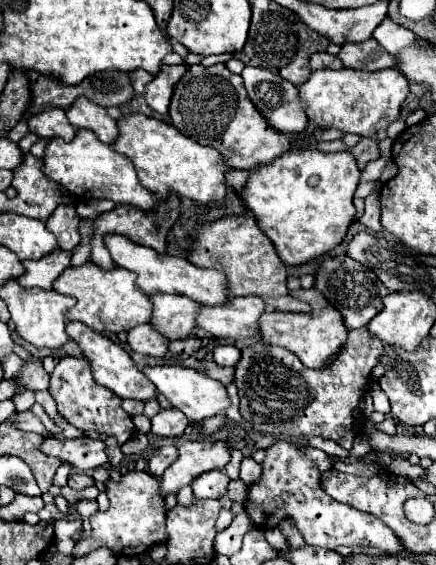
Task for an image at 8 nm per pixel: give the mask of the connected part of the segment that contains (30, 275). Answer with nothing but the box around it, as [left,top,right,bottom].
[18,250,72,290]

